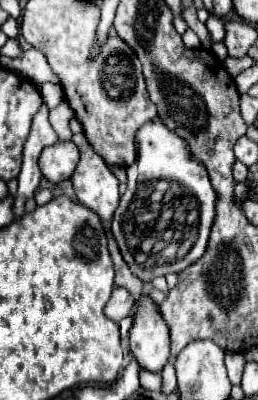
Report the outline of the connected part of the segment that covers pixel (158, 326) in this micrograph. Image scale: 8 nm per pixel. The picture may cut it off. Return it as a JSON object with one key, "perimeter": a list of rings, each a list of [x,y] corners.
{"perimeter":[[[142,295],[134,307],[128,345],[142,369],[160,371],[168,361],[168,325],[160,315],[160,305],[148,295]]]}

